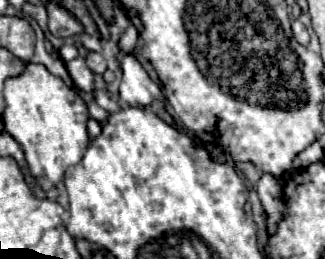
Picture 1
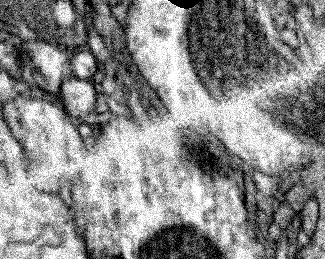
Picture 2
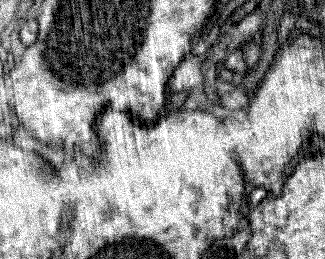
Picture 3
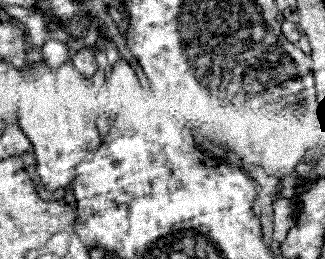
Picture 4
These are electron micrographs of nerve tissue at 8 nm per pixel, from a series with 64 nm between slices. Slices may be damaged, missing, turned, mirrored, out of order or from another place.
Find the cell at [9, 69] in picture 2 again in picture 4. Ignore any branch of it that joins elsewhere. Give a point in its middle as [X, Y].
[7, 40]

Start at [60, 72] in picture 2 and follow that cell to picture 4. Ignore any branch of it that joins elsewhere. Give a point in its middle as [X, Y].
[54, 53]

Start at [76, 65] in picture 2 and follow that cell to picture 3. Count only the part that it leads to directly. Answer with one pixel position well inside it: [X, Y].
[235, 62]

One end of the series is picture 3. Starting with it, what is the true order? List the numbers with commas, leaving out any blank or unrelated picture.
3, 1, 4, 2

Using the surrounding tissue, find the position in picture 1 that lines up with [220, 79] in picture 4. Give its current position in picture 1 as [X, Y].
[229, 79]

